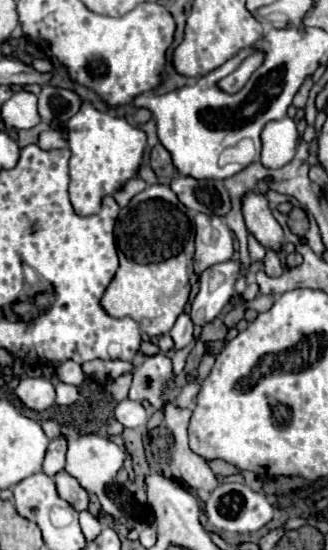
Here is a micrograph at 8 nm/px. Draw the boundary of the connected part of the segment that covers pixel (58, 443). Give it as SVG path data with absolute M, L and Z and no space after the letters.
M65 436L53 438L51 444L49 444L49 448L47 448L45 462L43 462L43 472L45 472L47 476L55 476L57 472L63 470L65 452L67 452L67 438L65 438Z

